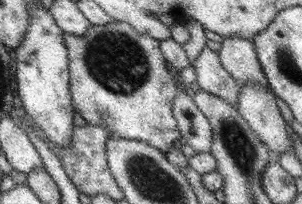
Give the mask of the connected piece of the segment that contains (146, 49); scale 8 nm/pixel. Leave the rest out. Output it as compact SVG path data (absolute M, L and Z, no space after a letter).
M112 20L103 26L91 25L81 36L63 34L70 57L70 90L74 108L89 125L101 125L114 138L143 140L147 144L167 153L175 140L181 138L177 121L171 112L175 98L175 78L169 72L159 42L154 37L139 33L132 25Z

